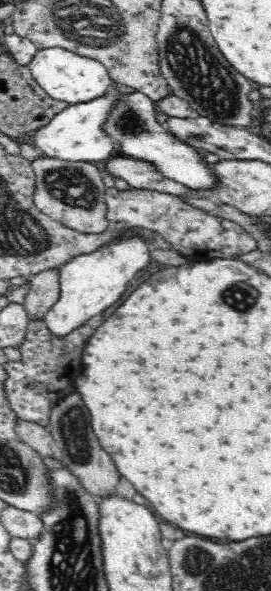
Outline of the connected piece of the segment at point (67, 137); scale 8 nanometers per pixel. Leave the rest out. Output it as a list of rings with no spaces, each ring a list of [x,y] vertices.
[[[105,96],[99,100],[91,100],[91,102],[83,102],[83,104],[75,104],[69,106],[65,112],[59,112],[51,118],[49,124],[41,126],[35,130],[35,134],[31,134],[31,146],[37,148],[45,160],[57,160],[57,162],[65,162],[65,164],[79,164],[79,162],[87,162],[87,164],[103,164],[105,160],[109,160],[113,154],[111,142],[101,134],[99,126],[101,126],[101,118],[105,116],[105,110],[109,108],[109,102],[115,96]]]

